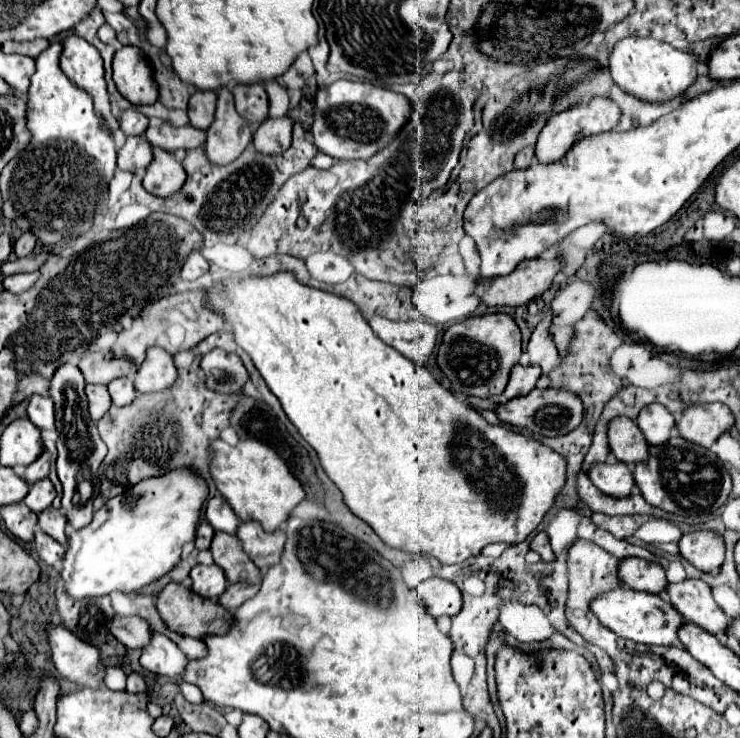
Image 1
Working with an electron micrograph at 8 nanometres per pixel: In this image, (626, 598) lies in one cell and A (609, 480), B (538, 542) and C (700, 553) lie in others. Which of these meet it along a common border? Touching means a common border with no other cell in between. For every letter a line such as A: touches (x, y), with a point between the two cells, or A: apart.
A: apart
B: apart
C: apart

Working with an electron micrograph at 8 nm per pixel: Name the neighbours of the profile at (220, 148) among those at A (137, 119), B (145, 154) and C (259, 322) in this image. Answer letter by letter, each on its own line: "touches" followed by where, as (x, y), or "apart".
A: apart
B: apart
C: apart

